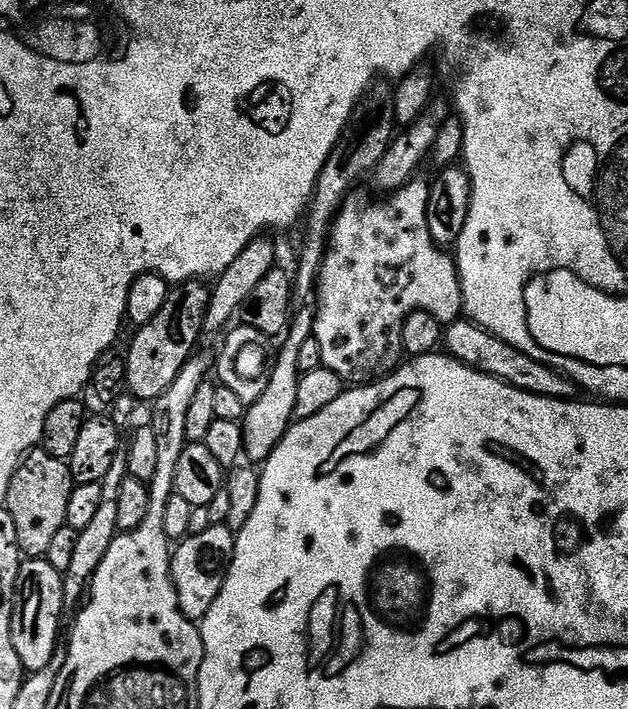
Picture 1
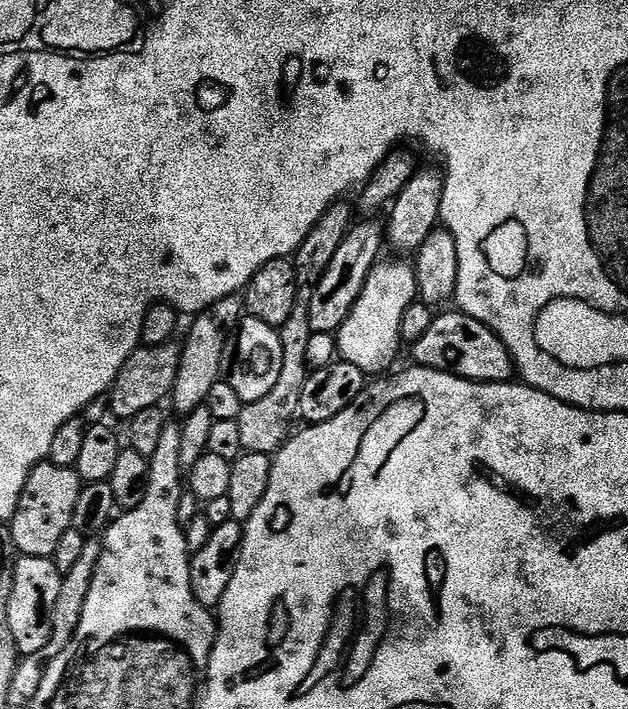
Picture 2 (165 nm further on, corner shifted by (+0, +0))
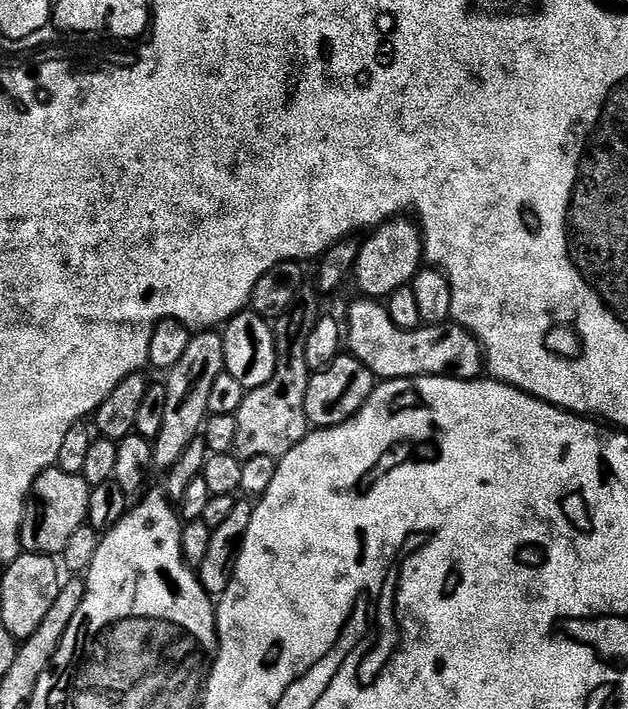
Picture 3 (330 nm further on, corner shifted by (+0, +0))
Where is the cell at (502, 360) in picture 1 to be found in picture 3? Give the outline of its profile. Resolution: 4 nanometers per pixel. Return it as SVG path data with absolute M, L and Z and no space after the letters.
M359 298L348 308L346 348L381 381L409 380L415 376L453 376L475 380L485 371L484 349L468 329L455 322L402 330L394 326L387 307L371 298Z

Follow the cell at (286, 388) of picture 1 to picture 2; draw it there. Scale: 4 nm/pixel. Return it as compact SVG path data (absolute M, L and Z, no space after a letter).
M376 218L357 221L339 244L337 253L330 260L326 274L322 276L312 292L308 315L312 332L335 333L349 316L370 270L379 261L382 254L380 250L382 246L384 248L386 242L385 225L378 221L379 219Z

